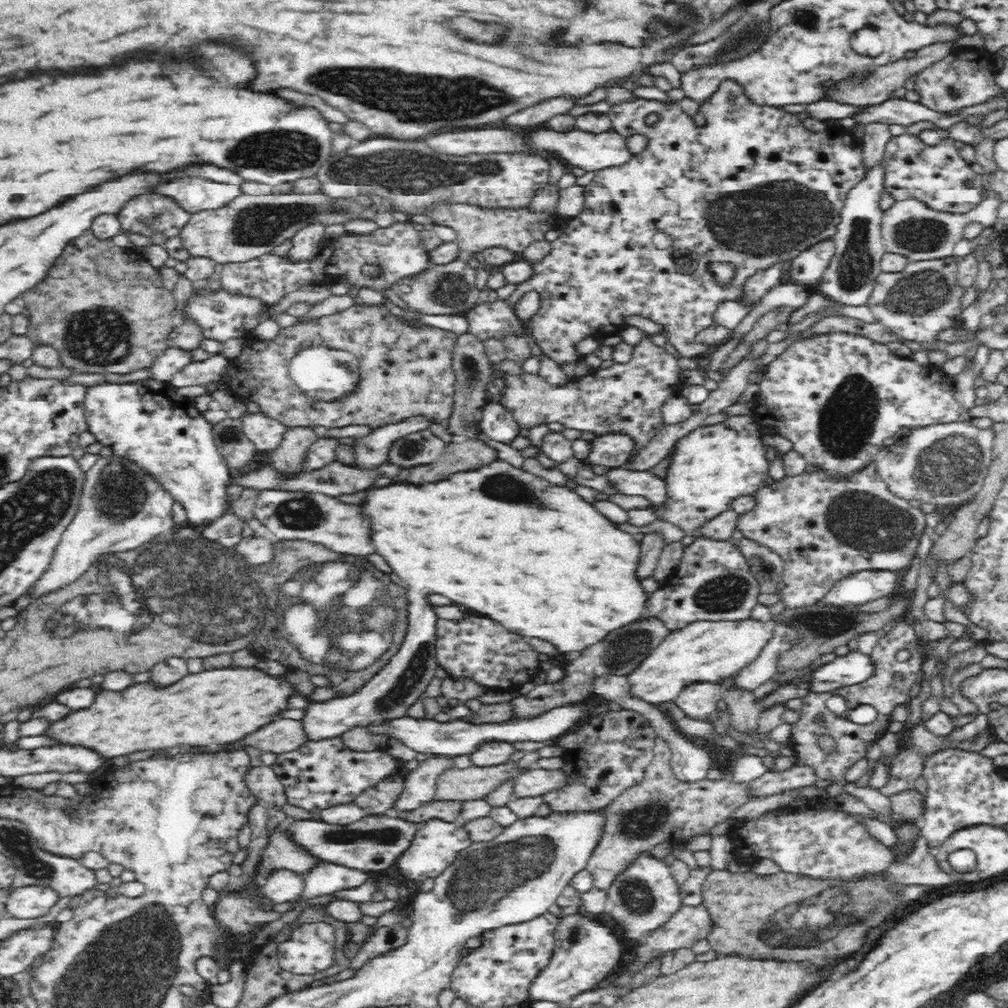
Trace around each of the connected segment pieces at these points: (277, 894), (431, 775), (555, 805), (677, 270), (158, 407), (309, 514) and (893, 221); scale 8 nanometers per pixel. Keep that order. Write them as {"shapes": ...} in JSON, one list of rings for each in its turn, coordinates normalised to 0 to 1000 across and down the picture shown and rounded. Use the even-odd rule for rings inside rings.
{"shapes":[[[[276,863],[262,873],[258,884],[263,891],[273,897],[284,897],[294,893],[302,879],[302,869],[287,863]]],[[[427,749],[417,756],[417,761],[401,773],[399,788],[388,804],[405,806],[419,803],[424,797],[433,795],[435,770],[449,761],[449,752]]],[[[603,706],[593,712],[587,712],[583,718],[577,718],[569,722],[565,728],[560,728],[546,736],[550,740],[558,742],[560,753],[559,766],[565,770],[565,779],[561,784],[548,786],[539,791],[539,797],[550,808],[567,808],[567,806],[595,806],[603,801],[615,788],[623,782],[634,778],[640,773],[640,765],[649,753],[649,738],[651,738],[652,726],[643,718],[641,712],[637,712],[631,706]]],[[[727,79],[715,81],[712,87],[694,102],[693,113],[699,119],[697,125],[691,125],[688,118],[679,112],[673,102],[657,103],[657,101],[651,101],[651,99],[629,97],[629,99],[623,99],[623,101],[609,103],[605,107],[603,115],[607,117],[607,123],[609,123],[611,131],[615,131],[617,135],[621,135],[621,131],[625,131],[627,134],[639,133],[645,137],[645,143],[637,151],[627,154],[625,161],[617,162],[615,165],[598,167],[591,171],[591,175],[587,177],[585,183],[578,185],[580,199],[577,208],[570,215],[564,217],[563,222],[554,233],[554,236],[547,240],[548,250],[537,257],[524,258],[526,266],[529,268],[528,276],[514,282],[504,298],[477,301],[464,309],[462,314],[465,318],[465,329],[480,339],[484,337],[483,335],[499,335],[500,332],[506,330],[520,332],[522,326],[524,326],[530,334],[532,342],[536,344],[538,351],[558,362],[571,360],[577,356],[571,349],[571,341],[577,338],[578,335],[587,333],[587,335],[595,337],[601,336],[603,333],[620,332],[623,326],[623,315],[625,313],[635,313],[635,315],[647,317],[653,323],[658,323],[659,328],[657,330],[657,327],[655,327],[654,331],[658,332],[661,340],[669,344],[676,354],[689,356],[707,350],[713,341],[690,341],[688,340],[688,333],[692,333],[694,329],[698,329],[703,323],[711,321],[709,311],[714,302],[718,300],[740,302],[740,296],[743,294],[739,285],[740,278],[744,274],[748,274],[750,269],[762,266],[772,259],[785,260],[793,250],[800,248],[804,243],[829,232],[831,221],[834,219],[834,206],[839,198],[840,190],[858,176],[861,167],[859,167],[857,144],[855,144],[852,137],[847,137],[846,133],[843,135],[841,133],[825,135],[821,141],[817,141],[817,130],[804,130],[801,119],[796,120],[796,115],[792,115],[792,111],[780,111],[780,107],[750,103],[744,96],[740,95],[740,88]],[[645,113],[653,113],[653,121],[643,123],[641,117]],[[705,260],[724,260],[730,263],[731,274],[724,285],[714,285],[712,280],[706,277],[706,273],[701,269],[701,264]],[[529,292],[534,293],[536,306],[528,313],[526,319],[519,321],[512,313],[511,305],[522,301],[522,298]]],[[[143,376],[129,380],[99,380],[88,384],[84,397],[85,418],[88,428],[101,442],[111,444],[115,451],[127,453],[149,467],[182,501],[187,519],[199,523],[211,520],[227,508],[227,476],[230,467],[217,449],[211,436],[211,423],[193,405],[193,400],[177,392],[167,379]]],[[[262,485],[252,504],[252,514],[270,528],[271,536],[274,537],[303,536],[319,539],[337,550],[373,550],[373,542],[369,536],[369,516],[361,508],[361,504],[355,500],[339,498],[337,494],[319,488]]],[[[980,190],[980,195],[965,207],[957,211],[933,209],[923,205],[916,198],[907,195],[890,198],[877,209],[875,216],[875,236],[878,250],[898,254],[903,259],[934,257],[944,255],[946,242],[954,238],[956,224],[962,220],[970,220],[976,226],[984,226],[989,220],[989,208],[993,198],[986,191]]]]}

